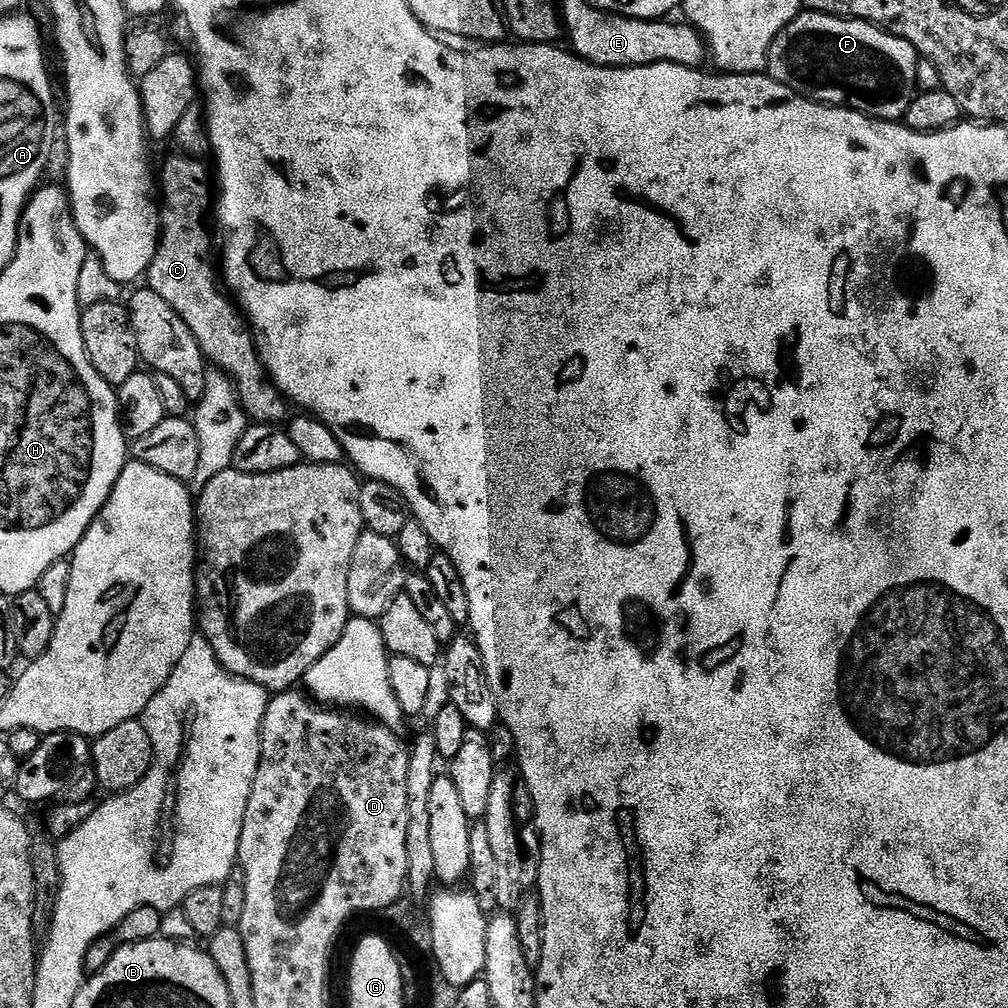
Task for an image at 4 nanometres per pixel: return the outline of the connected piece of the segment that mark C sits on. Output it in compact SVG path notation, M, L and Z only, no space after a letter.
M175 154L176 156L172 156L168 161L164 164L164 169L159 169L158 172L158 192L162 197L160 200L160 245L158 246L158 250L154 254L154 262L148 268L148 275L146 277L147 287L152 288L158 294L162 294L162 298L166 298L166 302L170 302L170 306L174 306L174 310L180 315L182 320L186 322L188 326L190 326L190 330L194 334L194 338L200 344L200 349L203 350L205 357L209 361L212 360L217 369L223 370L227 372L229 378L231 378L233 384L236 385L236 389L238 390L238 394L240 395L240 401L242 402L242 406L244 407L244 413L248 416L249 421L255 422L257 424L274 424L277 426L283 425L285 421L289 419L290 411L288 412L288 408L290 409L290 404L287 399L279 392L276 388L276 385L272 383L268 371L264 368L264 362L260 359L260 353L258 351L257 341L254 339L254 333L244 315L243 312L240 311L239 307L234 303L233 297L229 295L227 291L222 287L222 276L218 271L218 264L212 261L212 236L208 233L208 207L213 207L214 204L214 180L210 175L210 168L207 163L203 159L196 159L194 157L190 157L183 154Z

